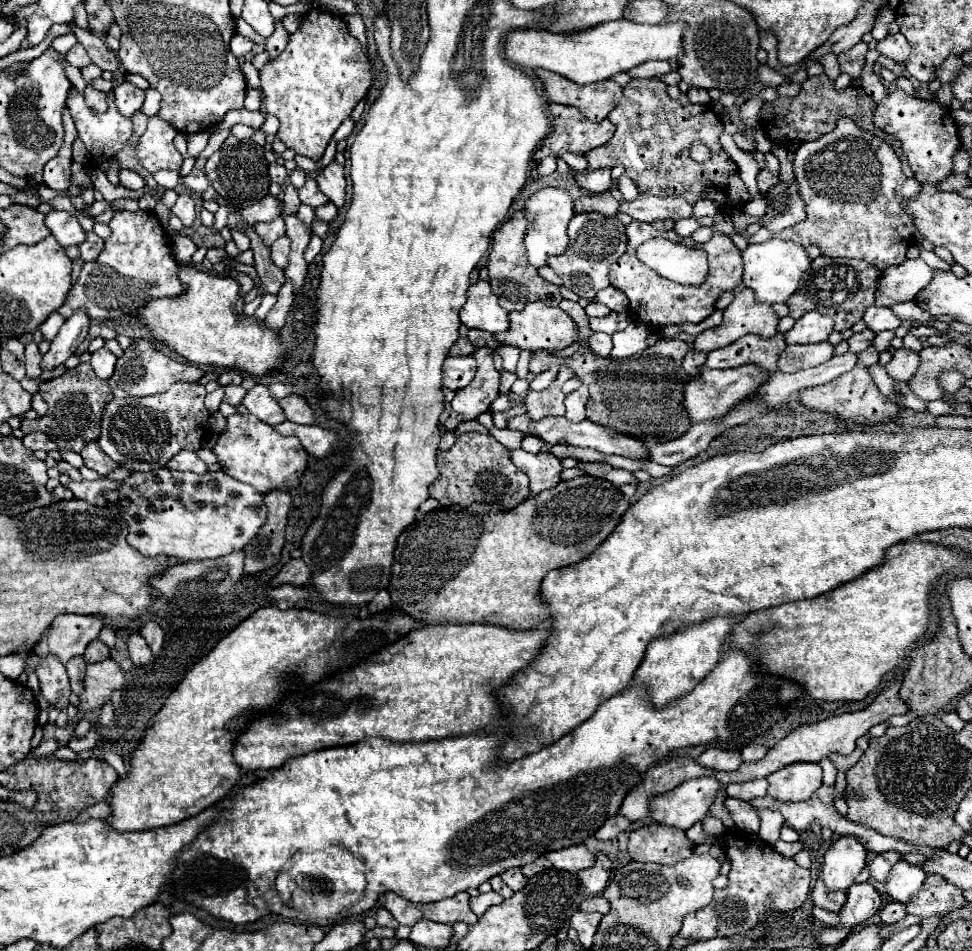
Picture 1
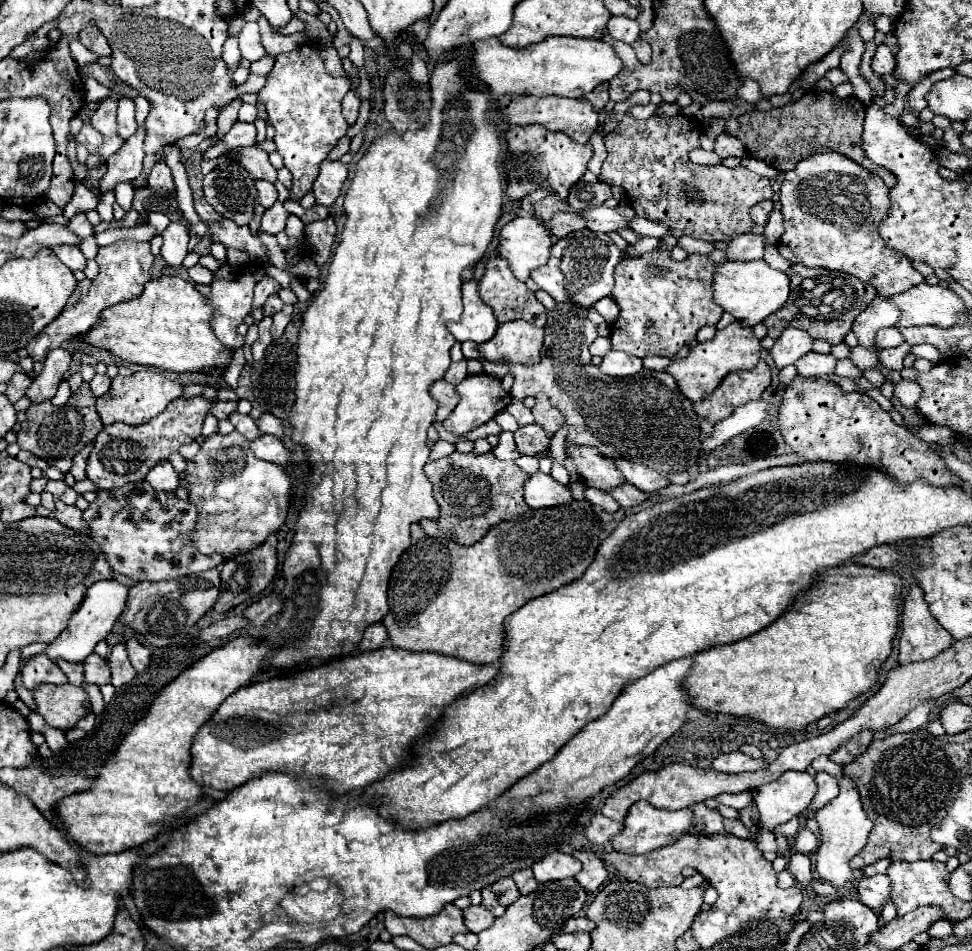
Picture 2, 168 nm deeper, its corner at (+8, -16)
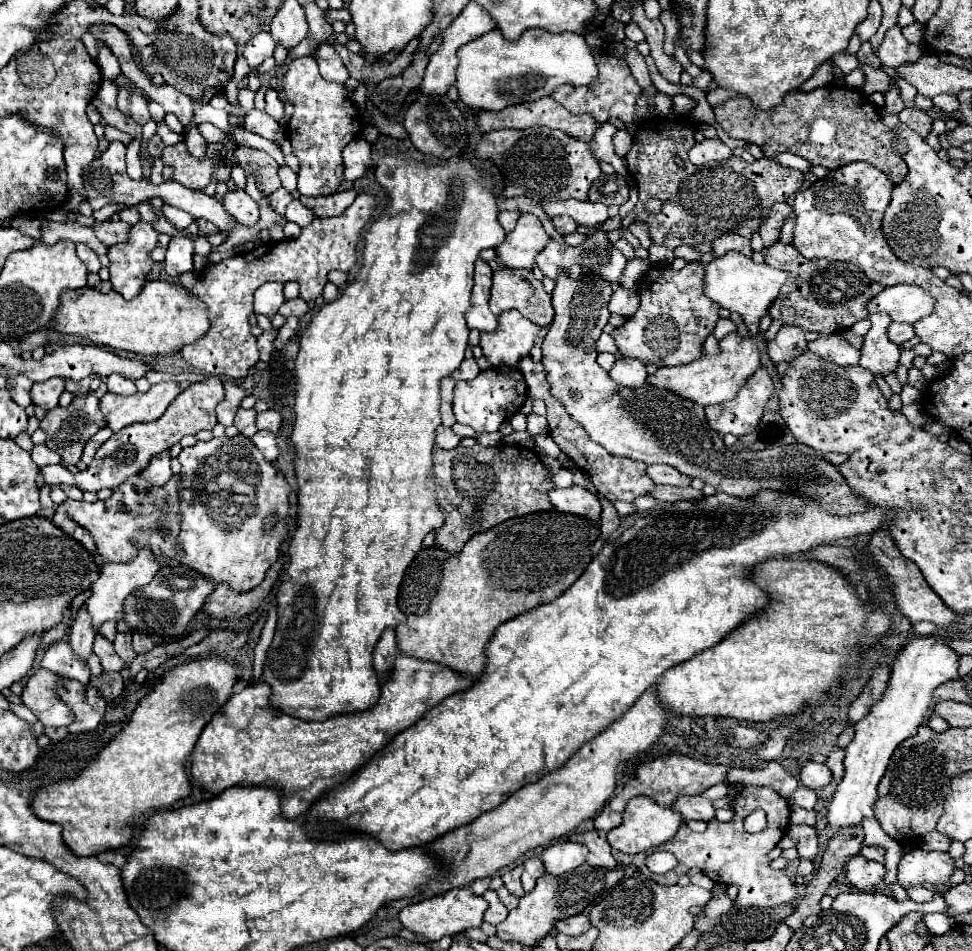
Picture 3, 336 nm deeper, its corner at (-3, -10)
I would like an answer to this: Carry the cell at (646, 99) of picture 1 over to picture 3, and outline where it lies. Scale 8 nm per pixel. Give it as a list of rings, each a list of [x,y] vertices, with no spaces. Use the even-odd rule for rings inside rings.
[[[653,118],[653,122],[645,122],[637,128],[635,134],[639,134],[639,138],[625,154],[625,166],[636,182],[638,193],[641,192],[633,210],[635,222],[647,222],[653,242],[667,244],[669,248],[673,248],[673,242],[697,246],[725,232],[739,232],[751,238],[767,218],[771,206],[785,202],[799,190],[803,172],[779,166],[769,158],[749,164],[739,156],[695,166],[687,158],[687,152],[695,146],[695,132],[697,130],[683,118]],[[675,156],[685,162],[683,168],[677,166]],[[651,198],[661,200],[659,214],[645,212],[643,206]]]

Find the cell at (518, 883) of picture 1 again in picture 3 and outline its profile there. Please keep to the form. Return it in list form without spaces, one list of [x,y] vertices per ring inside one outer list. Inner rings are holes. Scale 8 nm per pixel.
[[[515,866],[513,870],[509,870],[509,872],[505,872],[503,876],[501,876],[501,880],[503,880],[503,884],[505,884],[505,888],[513,894],[513,896],[517,896],[517,898],[521,898],[525,892],[523,892],[523,886],[521,886],[521,866]]]

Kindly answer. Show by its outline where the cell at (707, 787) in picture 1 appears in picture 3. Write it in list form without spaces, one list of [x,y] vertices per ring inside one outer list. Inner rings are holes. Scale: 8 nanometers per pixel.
[[[635,796],[629,800],[625,812],[623,812],[623,824],[613,828],[607,834],[607,842],[627,854],[635,854],[635,852],[647,852],[649,848],[657,848],[661,844],[665,844],[667,840],[671,840],[679,826],[683,824],[683,816],[673,810],[673,808],[663,808],[659,806],[655,800],[645,798],[645,796]]]

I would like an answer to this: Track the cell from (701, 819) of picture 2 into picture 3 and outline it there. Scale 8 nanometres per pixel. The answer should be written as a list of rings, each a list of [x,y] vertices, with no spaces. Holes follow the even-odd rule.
[[[683,796],[673,804],[673,810],[681,812],[687,820],[711,822],[715,818],[715,806],[705,796]]]

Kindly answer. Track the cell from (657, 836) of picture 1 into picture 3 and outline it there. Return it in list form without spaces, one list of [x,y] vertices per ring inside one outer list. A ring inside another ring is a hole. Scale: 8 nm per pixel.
[[[745,786],[743,794],[735,798],[733,802],[733,810],[735,810],[735,818],[731,822],[719,822],[713,820],[707,824],[705,832],[693,832],[689,830],[685,824],[681,824],[679,832],[661,846],[661,850],[673,852],[677,858],[677,866],[667,872],[667,874],[651,874],[645,866],[645,858],[647,852],[641,854],[625,854],[619,850],[613,850],[613,858],[621,864],[631,864],[637,866],[647,878],[659,882],[659,884],[677,884],[677,878],[687,874],[693,866],[697,866],[701,872],[707,872],[707,876],[715,882],[715,884],[733,884],[739,888],[735,906],[737,908],[771,908],[771,906],[779,906],[779,904],[787,904],[791,900],[795,900],[797,896],[797,884],[791,880],[791,876],[785,870],[773,870],[771,868],[771,860],[769,860],[769,852],[779,844],[781,836],[787,832],[789,826],[789,806],[787,800],[781,798],[773,788],[767,786]],[[753,810],[763,810],[767,814],[767,826],[765,830],[757,832],[757,834],[749,834],[743,828],[743,818],[749,816]]]

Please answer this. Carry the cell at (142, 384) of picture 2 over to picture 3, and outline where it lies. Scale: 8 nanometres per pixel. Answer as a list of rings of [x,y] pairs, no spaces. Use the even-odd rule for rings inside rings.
[[[159,382],[153,384],[149,392],[135,392],[131,396],[107,392],[101,398],[101,412],[107,426],[113,432],[119,432],[135,422],[153,422],[161,418],[177,394],[181,394],[179,382]]]

